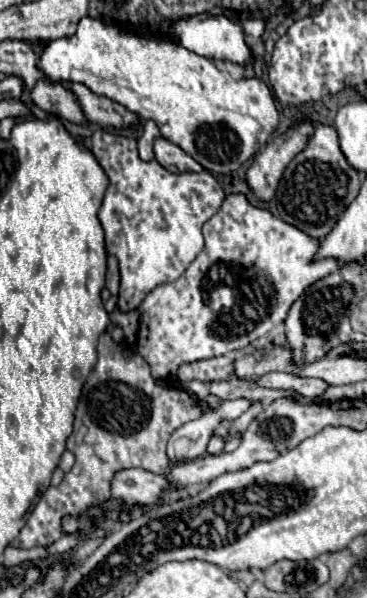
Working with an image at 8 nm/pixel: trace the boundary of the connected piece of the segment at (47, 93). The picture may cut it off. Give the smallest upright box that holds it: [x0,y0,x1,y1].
[21,80,87,126]

